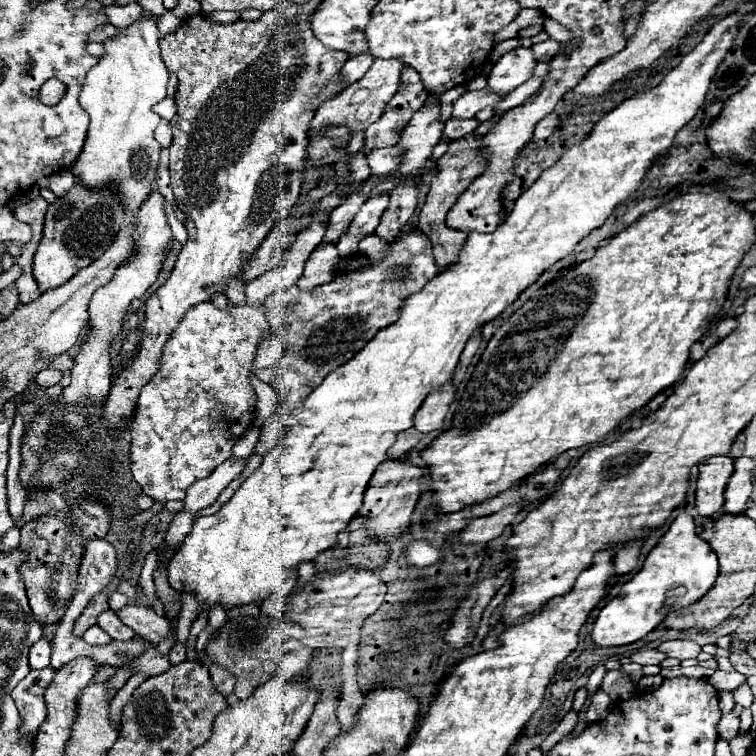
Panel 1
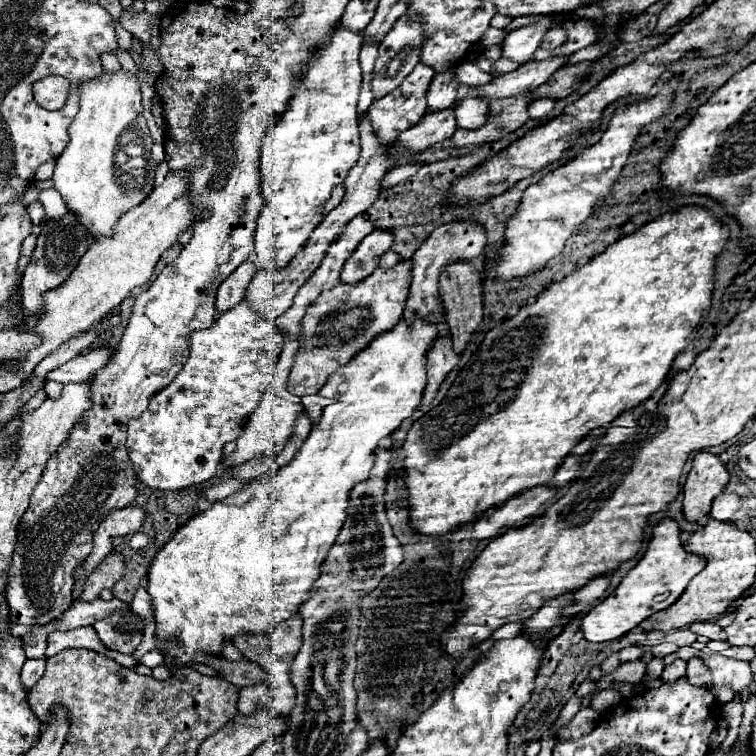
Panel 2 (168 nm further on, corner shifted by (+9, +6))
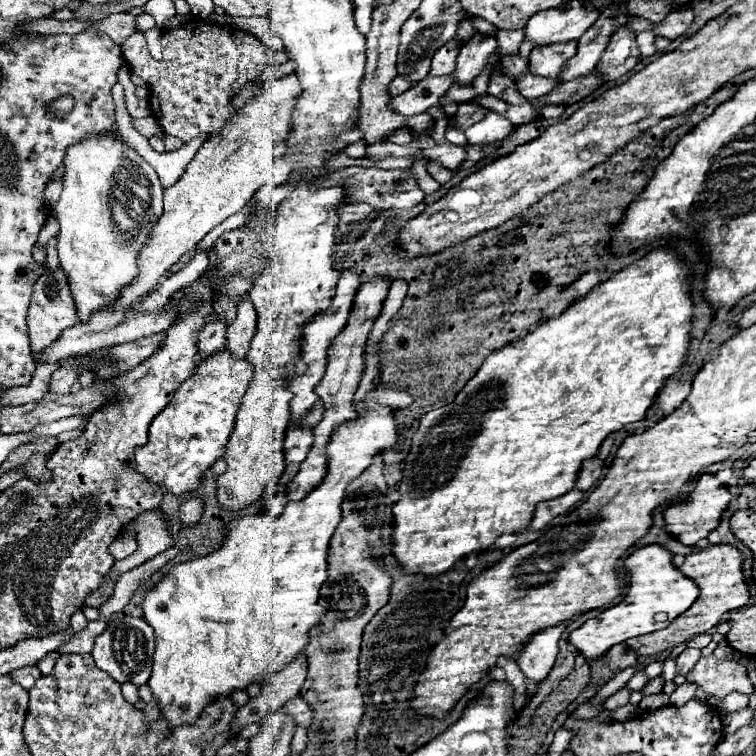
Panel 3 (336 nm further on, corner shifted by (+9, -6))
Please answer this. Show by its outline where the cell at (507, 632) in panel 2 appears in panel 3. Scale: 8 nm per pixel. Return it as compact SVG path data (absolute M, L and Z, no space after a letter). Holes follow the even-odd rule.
M563 622L553 628L545 628L543 632L537 632L537 636L531 636L531 640L519 652L517 664L523 670L523 674L535 684L543 682L555 666L555 658L559 652L557 642L567 626L569 622Z

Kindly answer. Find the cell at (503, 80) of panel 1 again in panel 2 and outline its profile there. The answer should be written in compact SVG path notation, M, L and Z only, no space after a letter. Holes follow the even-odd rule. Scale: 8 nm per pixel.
M545 16L533 26L513 30L501 46L501 58L509 58L509 60L519 62L519 64L525 64L525 62L533 60L533 54L539 48L539 40L547 32L551 22L553 22L553 18Z

